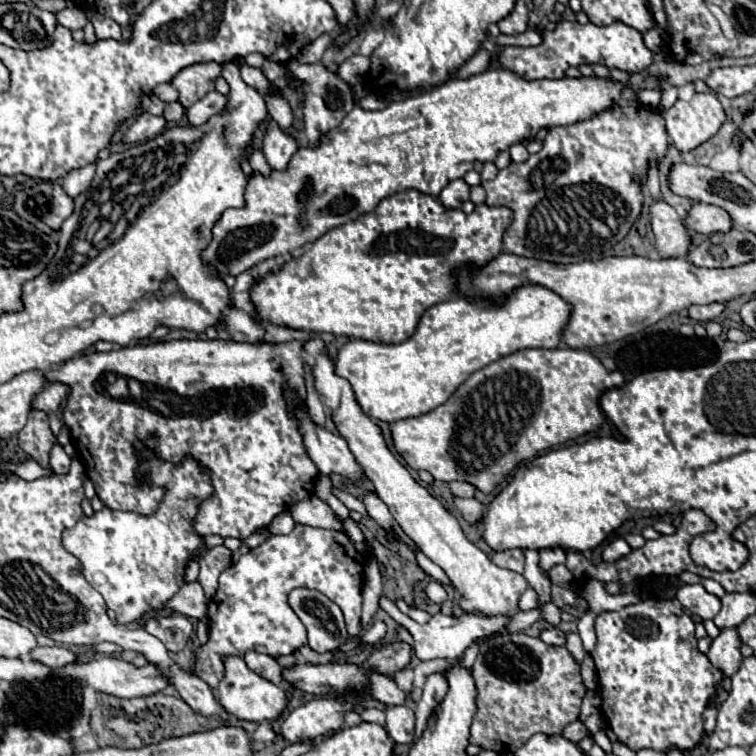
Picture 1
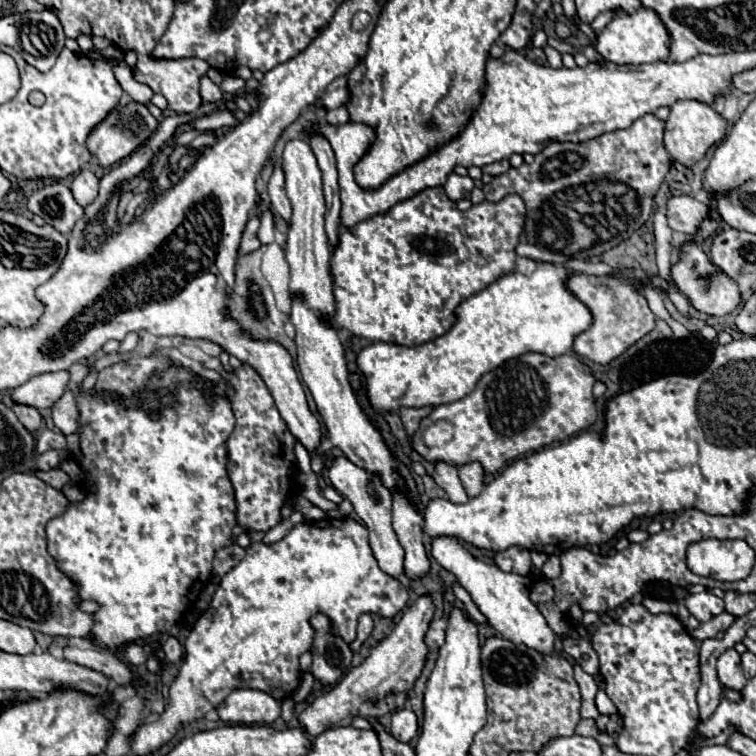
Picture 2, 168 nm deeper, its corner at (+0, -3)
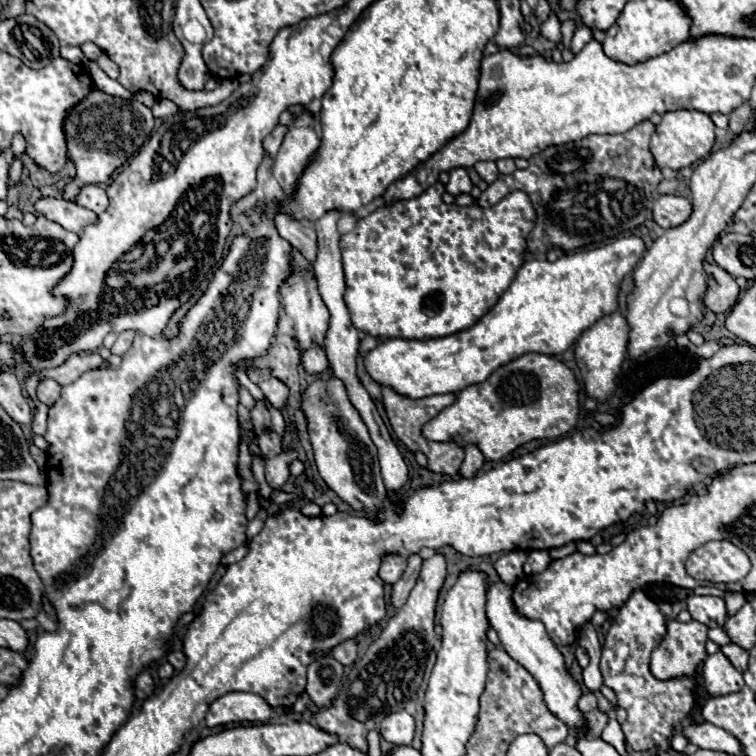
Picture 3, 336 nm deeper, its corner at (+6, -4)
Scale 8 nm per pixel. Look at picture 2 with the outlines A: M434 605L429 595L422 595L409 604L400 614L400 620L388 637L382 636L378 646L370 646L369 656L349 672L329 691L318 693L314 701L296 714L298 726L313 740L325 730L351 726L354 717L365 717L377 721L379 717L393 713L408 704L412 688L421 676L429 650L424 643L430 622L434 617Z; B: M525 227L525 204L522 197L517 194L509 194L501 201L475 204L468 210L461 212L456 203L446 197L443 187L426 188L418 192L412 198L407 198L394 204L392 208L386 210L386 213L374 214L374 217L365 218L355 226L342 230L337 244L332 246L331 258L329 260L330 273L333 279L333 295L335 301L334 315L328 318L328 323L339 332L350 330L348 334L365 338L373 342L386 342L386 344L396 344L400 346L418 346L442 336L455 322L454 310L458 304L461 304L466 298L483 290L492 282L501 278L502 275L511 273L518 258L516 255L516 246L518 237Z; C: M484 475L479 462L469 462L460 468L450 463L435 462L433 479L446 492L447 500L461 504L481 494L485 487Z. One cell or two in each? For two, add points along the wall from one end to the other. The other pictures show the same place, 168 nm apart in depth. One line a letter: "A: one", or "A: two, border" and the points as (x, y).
A: one
B: one
C: two, border (458, 468), (457, 475), (459, 481), (469, 498)

